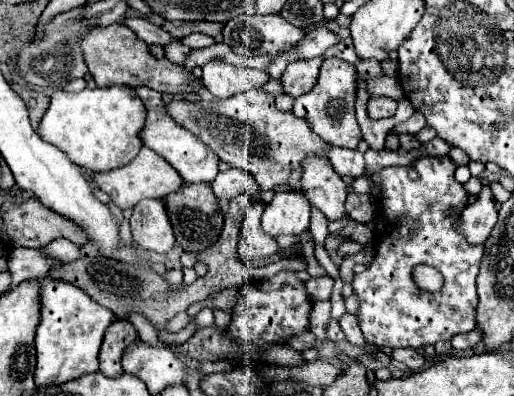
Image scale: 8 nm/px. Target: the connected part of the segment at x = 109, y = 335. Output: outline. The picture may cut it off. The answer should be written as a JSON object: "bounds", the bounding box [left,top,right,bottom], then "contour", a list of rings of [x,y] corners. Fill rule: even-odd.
{"bounds":[100,320,138,378],"contour":[[[116,320],[112,326],[108,326],[102,346],[100,346],[100,372],[104,376],[116,378],[122,374],[122,352],[124,346],[132,344],[138,338],[134,326],[128,320]]]}

